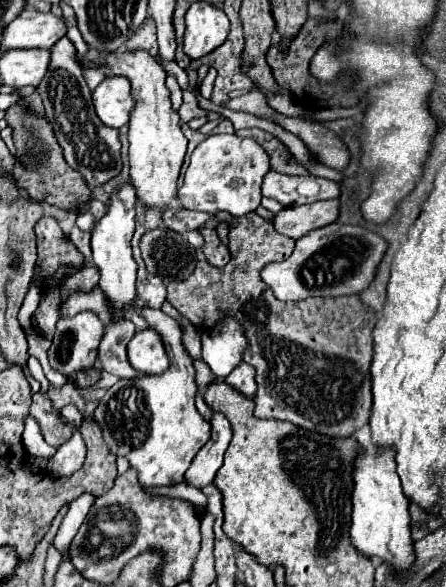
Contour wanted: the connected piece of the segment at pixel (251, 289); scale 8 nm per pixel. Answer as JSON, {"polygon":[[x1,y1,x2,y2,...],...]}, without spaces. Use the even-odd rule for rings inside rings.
{"polygon":[[216,213,218,219,234,221,230,229,230,263,226,267,212,267,200,257,194,273,178,283,168,285,168,301,186,317,192,325,202,331,214,329,226,315,234,315,244,327,248,347,242,355,246,363,256,369,256,395,254,395,254,417,258,419,280,419,290,421,298,427,318,431,328,437,350,437,354,431,364,427,370,419,372,391,370,391,370,363,372,363,372,329,378,321,374,309,366,309,358,295,336,297,336,299,304,299,304,303,282,303,274,297,272,289,262,281,260,271,274,261,288,259,294,251,294,239,274,231,272,223,256,213,244,217,232,217,228,213]]}

